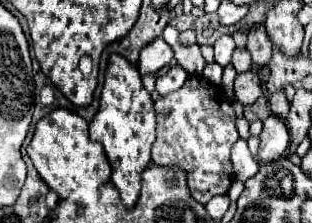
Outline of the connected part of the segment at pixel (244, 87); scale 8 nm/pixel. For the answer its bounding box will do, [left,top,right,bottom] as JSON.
[234,70,262,106]

